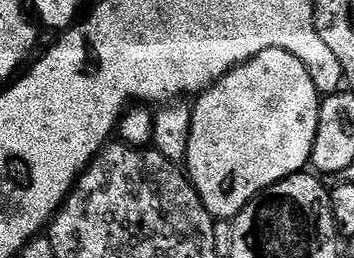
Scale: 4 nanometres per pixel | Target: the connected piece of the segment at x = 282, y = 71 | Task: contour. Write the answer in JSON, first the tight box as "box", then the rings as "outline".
{"box":[185,50,320,220],"outline":[[[284,50],[253,56],[194,99],[185,173],[212,218],[233,220],[264,190],[308,169],[320,101],[305,64]]]}

